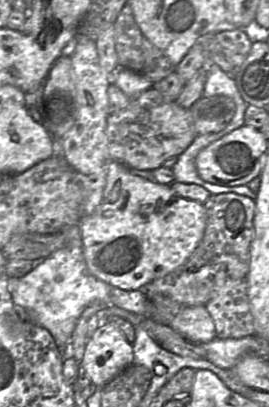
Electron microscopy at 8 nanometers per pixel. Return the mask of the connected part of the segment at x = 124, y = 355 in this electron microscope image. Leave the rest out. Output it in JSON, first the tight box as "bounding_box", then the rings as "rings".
{"bounding_box":[80,320,133,389],"rings":[[[114,320],[100,326],[88,341],[80,369],[102,389],[133,363],[133,346]]]}

